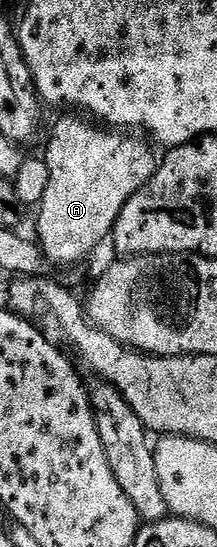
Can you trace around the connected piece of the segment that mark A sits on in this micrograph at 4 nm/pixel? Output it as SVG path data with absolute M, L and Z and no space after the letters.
M63 115L67 116L52 126L47 140L49 186L37 206L36 237L48 263L69 266L85 259L106 236L108 239L114 233L125 202L153 178L157 155L146 139L134 140L134 135L96 126L78 115Z

